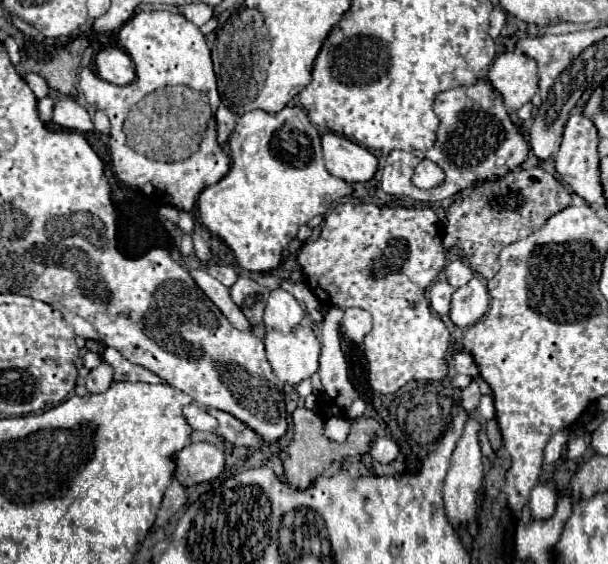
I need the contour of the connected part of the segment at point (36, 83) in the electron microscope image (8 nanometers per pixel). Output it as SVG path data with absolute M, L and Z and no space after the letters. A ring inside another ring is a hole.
M27 74L27 76L25 76L25 82L27 82L27 86L33 90L33 94L35 94L37 98L43 98L43 96L49 94L49 86L47 86L47 82L45 82L41 76L37 76L37 74Z

